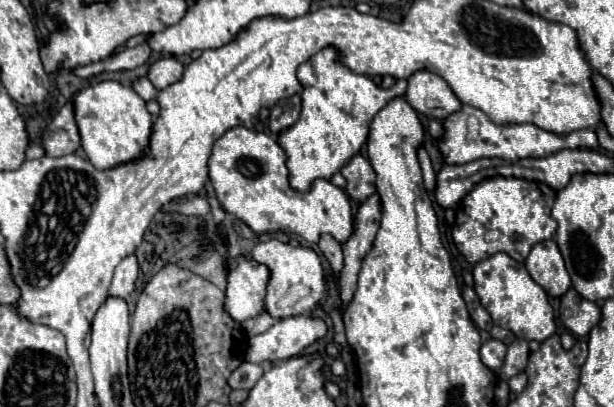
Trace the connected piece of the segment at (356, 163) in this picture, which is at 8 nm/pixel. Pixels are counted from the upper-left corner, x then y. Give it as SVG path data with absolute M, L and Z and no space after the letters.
M361 154L353 156L351 162L347 166L343 166L341 174L347 180L347 194L351 200L355 200L357 204L363 204L373 192L375 192L375 174L373 168L369 166L367 158L363 158Z

